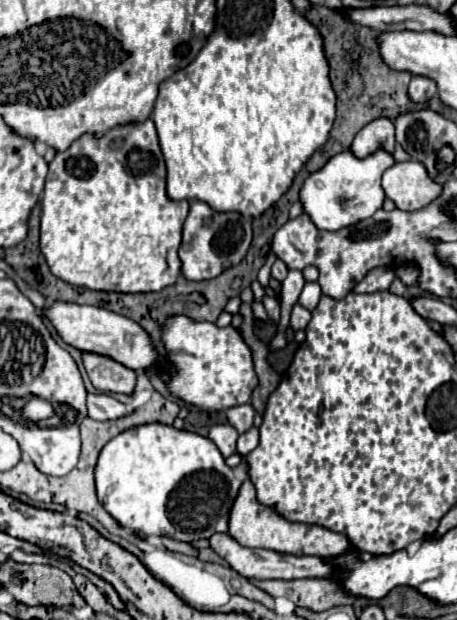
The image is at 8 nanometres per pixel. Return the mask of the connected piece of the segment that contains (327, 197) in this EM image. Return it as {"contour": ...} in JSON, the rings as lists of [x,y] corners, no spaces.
{"contour":[[[383,149],[375,151],[367,159],[357,159],[351,151],[331,157],[329,163],[309,175],[309,179],[301,187],[301,203],[305,207],[305,213],[311,217],[317,229],[327,231],[339,231],[347,225],[371,217],[377,209],[381,209],[385,201],[385,193],[381,189],[381,175],[393,163],[393,155]]]}

